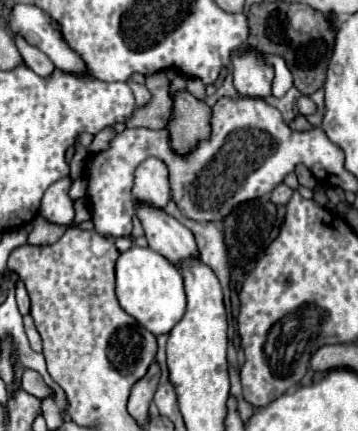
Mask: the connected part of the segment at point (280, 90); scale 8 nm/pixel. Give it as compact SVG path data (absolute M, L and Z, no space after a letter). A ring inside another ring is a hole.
M267 55L267 65L271 65L273 71L275 71L271 93L275 97L283 97L293 87L293 77L291 77L285 61L281 57L277 57L277 55Z

